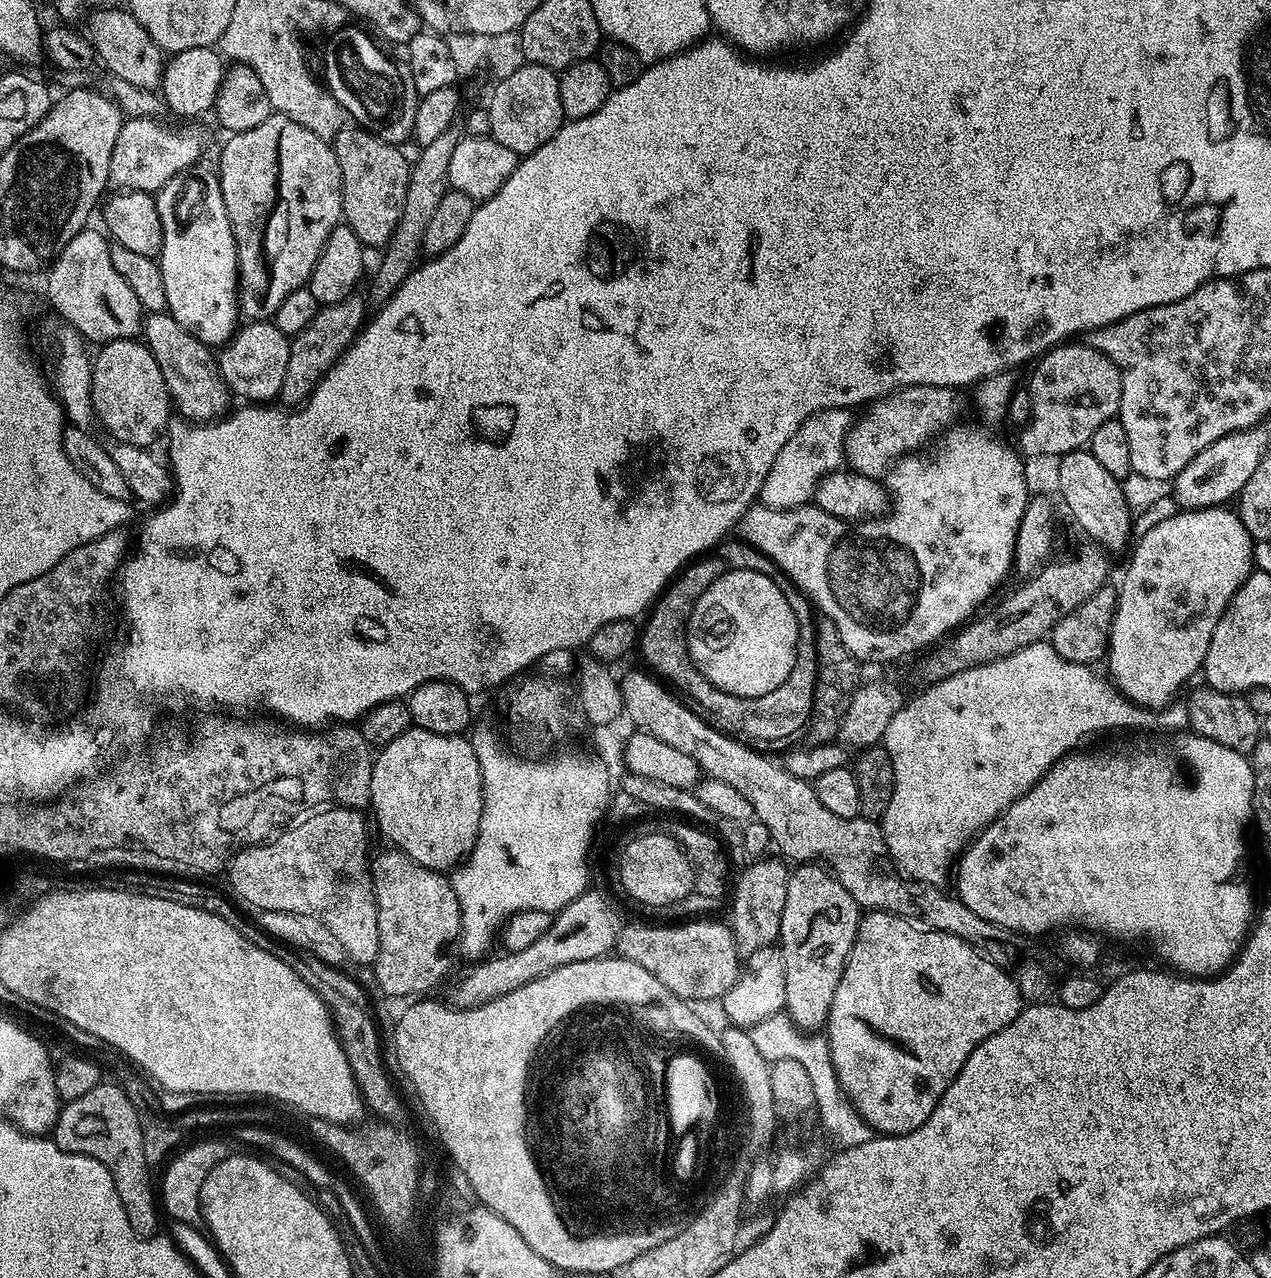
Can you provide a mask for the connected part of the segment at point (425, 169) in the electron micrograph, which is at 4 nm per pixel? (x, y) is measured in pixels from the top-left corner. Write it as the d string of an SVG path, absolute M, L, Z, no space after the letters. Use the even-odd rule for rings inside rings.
M453 126L448 128L434 142L423 145L417 160L413 161L409 171L409 178L406 190L406 201L403 203L403 212L400 215L398 226L394 234L388 240L383 249L382 260L370 282L369 303L379 308L396 292L398 285L405 280L415 267L416 252L422 246L422 235L425 234L426 225L430 222L431 215L435 208L442 202L442 198L448 191L448 172L451 155L454 154L458 142L463 140L466 133L463 127Z

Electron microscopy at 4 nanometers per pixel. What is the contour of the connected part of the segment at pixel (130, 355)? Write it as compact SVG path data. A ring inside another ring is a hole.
M139 339L111 340L95 353L92 360L92 408L96 411L96 420L112 435L113 441L121 444L133 444L135 448L151 449L156 439L165 435L169 427L168 415L173 415L172 402L168 398L166 382L154 354Z

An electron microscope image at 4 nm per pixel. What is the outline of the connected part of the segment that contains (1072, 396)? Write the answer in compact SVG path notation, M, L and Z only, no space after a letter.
M1065 342L1045 352L1043 356L1035 361L1034 367L1036 367L1036 369L1032 372L1032 384L1030 383L1030 391L1032 394L1032 419L1027 421L1027 423L1019 429L1019 432L1021 432L1018 448L1025 457L1053 456L1053 458L1059 458L1068 452L1079 452L1090 442L1090 434L1094 434L1094 430L1098 430L1098 426L1102 426L1102 422L1113 419L1120 411L1120 372L1114 366L1114 362L1110 362L1110 358L1106 358L1106 354L1094 350L1091 344L1087 342L1081 342L1081 344L1076 343L1080 342Z

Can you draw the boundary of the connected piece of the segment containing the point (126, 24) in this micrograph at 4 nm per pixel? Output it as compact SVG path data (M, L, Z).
M123 7L98 8L87 17L86 35L92 44L92 51L109 68L111 75L130 85L156 90L160 87L160 79L164 73L166 54L142 30L142 24L134 18L132 12Z

